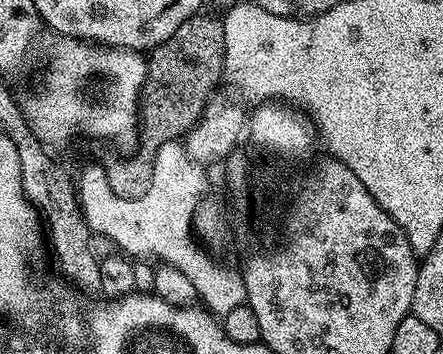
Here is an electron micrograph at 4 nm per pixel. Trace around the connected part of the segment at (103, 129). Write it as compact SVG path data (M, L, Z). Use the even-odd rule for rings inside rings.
M60 36L55 40L41 91L22 102L32 135L48 148L68 146L85 134L100 142L113 142L120 152L136 150L137 114L140 93L148 75L147 57L138 50L101 46L99 42L85 42L83 38ZM96 78L100 78L97 94L92 91Z

